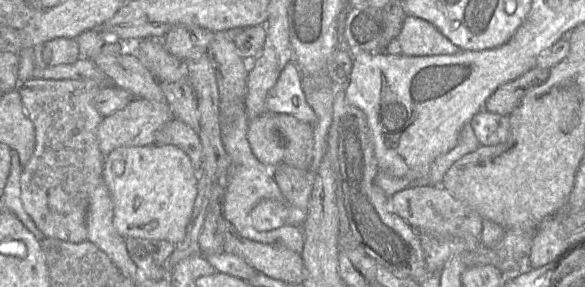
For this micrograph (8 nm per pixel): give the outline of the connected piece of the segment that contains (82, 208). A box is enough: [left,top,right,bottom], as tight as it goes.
[16,79,105,244]

